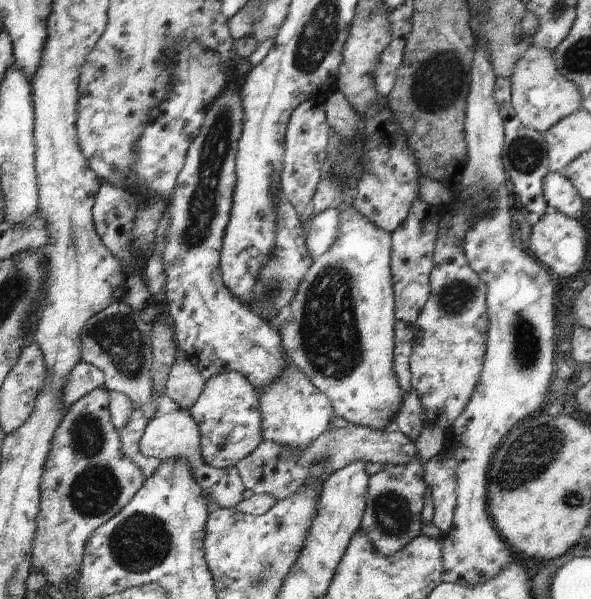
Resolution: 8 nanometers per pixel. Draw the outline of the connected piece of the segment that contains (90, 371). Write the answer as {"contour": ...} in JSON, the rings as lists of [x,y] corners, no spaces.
{"contour":[[[80,361],[67,376],[63,389],[63,405],[67,408],[80,400],[86,393],[105,384],[104,373],[93,364]]]}

